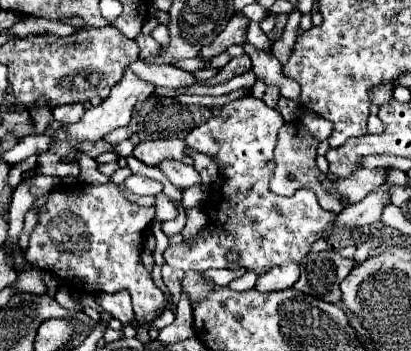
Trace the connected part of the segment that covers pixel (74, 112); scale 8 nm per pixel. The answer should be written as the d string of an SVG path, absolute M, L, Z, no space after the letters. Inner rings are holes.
M74 102L74 104L68 104L68 106L60 106L60 108L54 108L52 114L58 122L78 122L84 114L84 104Z

